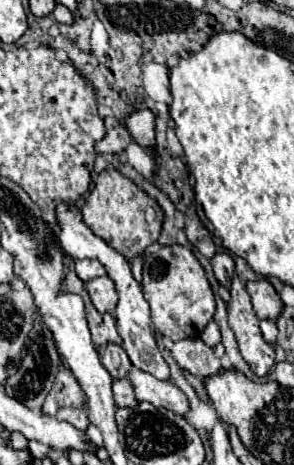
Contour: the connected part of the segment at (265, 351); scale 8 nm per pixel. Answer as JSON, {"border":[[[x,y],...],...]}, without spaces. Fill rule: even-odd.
{"border":[[[237,274],[231,280],[229,292],[231,292],[231,300],[227,304],[229,326],[235,332],[241,356],[257,376],[265,376],[267,370],[275,364],[275,350],[271,344],[263,340],[259,330],[259,318],[255,316],[251,298],[245,292],[245,284],[239,280]]]}

